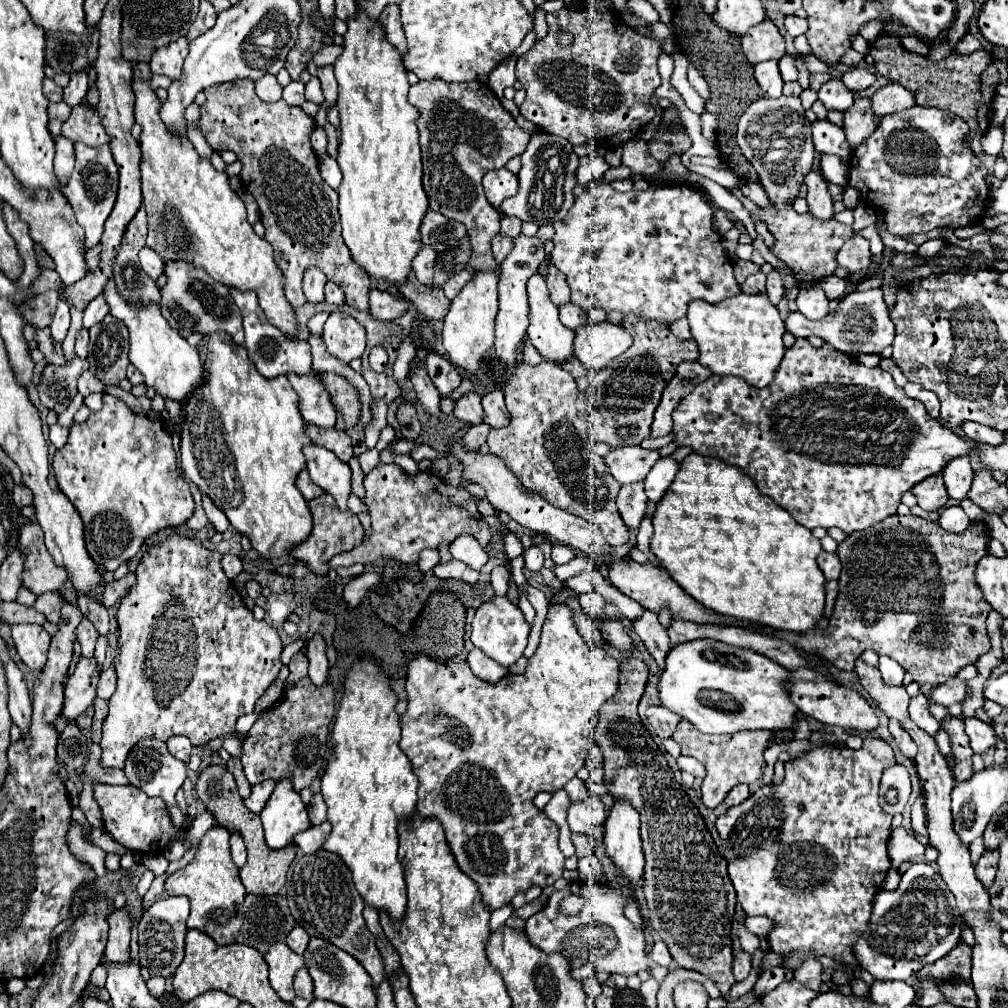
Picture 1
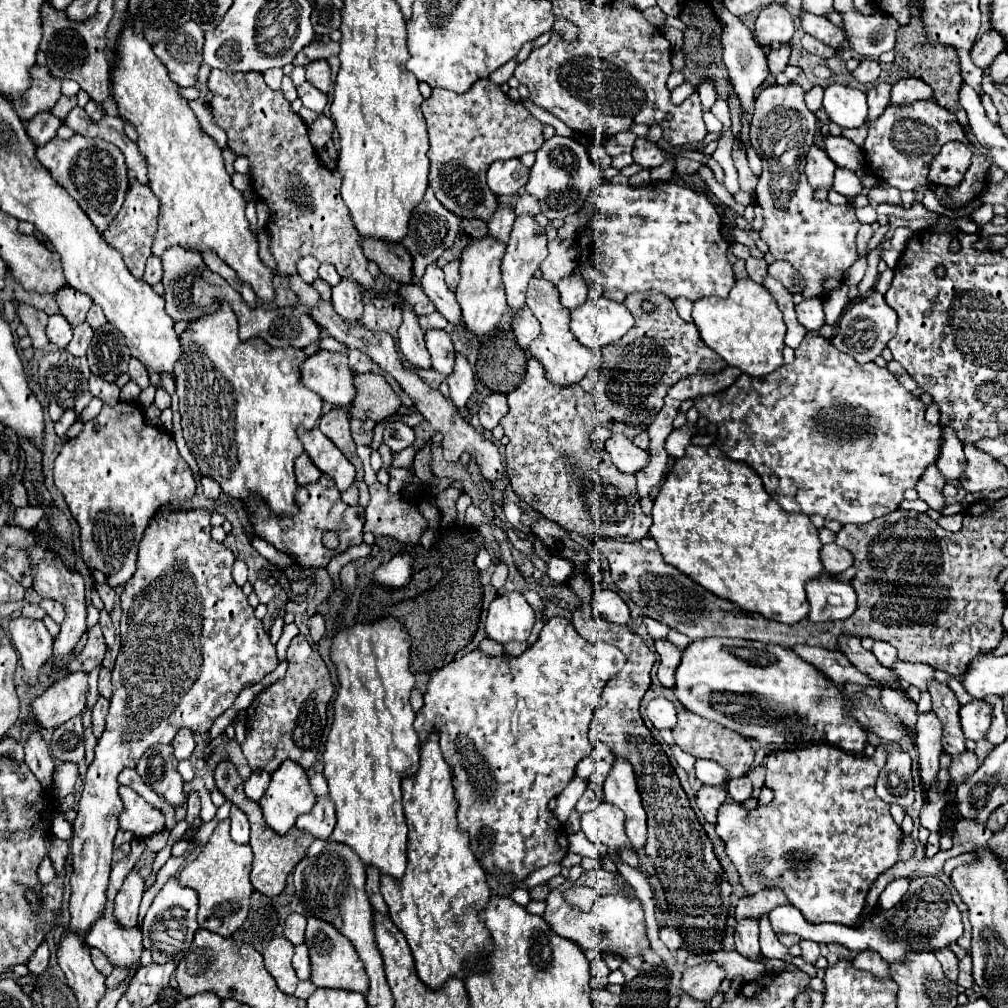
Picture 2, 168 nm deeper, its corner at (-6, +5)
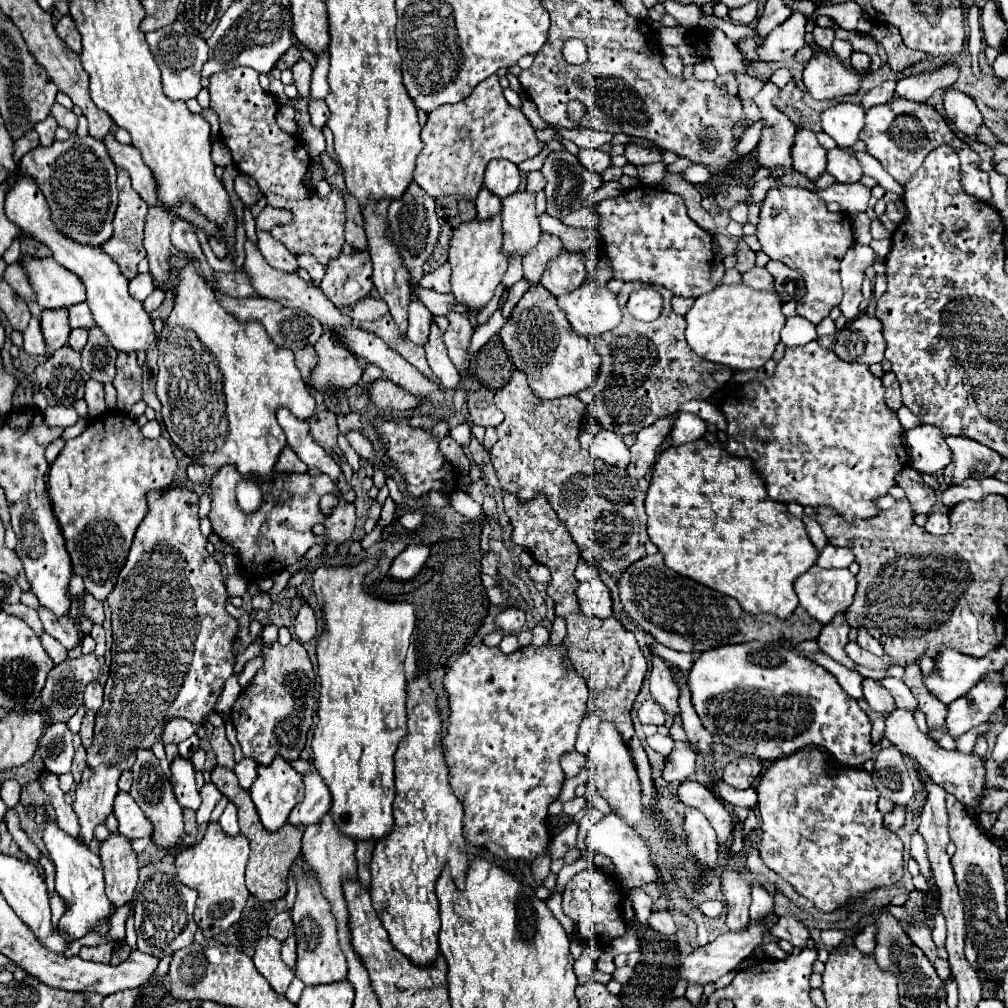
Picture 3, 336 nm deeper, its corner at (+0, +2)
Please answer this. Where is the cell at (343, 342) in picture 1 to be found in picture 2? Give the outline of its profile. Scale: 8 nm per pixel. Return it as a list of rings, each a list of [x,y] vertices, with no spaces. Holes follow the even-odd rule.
[[[342,280],[338,286],[332,288],[332,306],[342,320],[360,322],[362,320],[362,294],[358,284],[352,280]]]

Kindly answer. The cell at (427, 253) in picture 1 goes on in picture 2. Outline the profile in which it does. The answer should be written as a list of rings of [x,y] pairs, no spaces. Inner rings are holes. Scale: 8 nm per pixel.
[[[430,264],[420,280],[426,296],[430,298],[430,302],[436,306],[436,310],[452,324],[462,324],[462,316],[460,316],[460,308],[458,302],[454,298],[454,292],[446,286],[444,282],[444,272],[438,264]]]

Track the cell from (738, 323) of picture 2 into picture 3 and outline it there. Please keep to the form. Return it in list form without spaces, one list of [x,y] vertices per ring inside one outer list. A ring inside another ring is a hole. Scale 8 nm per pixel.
[[[718,285],[714,291],[698,297],[686,313],[686,341],[692,351],[712,363],[730,369],[760,369],[774,353],[780,341],[780,329],[786,323],[782,315],[784,301],[776,291],[756,291],[748,285]]]

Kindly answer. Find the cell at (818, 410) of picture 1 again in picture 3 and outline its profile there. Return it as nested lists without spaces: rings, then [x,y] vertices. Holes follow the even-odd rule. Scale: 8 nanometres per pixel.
[[[818,341],[804,347],[786,349],[772,377],[752,381],[742,387],[742,393],[722,405],[728,419],[726,449],[736,457],[754,459],[754,469],[764,477],[768,495],[776,501],[798,501],[800,505],[830,505],[846,521],[870,519],[878,513],[874,499],[886,495],[896,485],[894,477],[908,463],[902,445],[904,429],[884,403],[884,387],[866,365],[846,363],[832,349],[824,349]]]

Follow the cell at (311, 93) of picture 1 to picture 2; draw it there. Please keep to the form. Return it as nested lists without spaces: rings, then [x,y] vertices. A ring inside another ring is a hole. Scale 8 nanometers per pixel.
[[[304,82],[302,86],[297,87],[298,98],[304,102],[304,106],[311,110],[316,110],[318,114],[322,114],[324,106],[326,106],[326,94],[320,92],[318,88],[314,88],[310,82]]]

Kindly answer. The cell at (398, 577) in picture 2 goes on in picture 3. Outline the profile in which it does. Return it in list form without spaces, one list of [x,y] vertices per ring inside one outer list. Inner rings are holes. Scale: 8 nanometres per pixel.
[[[410,545],[404,553],[400,553],[392,567],[390,567],[390,575],[394,579],[400,579],[400,581],[406,581],[406,579],[412,579],[420,569],[422,565],[426,563],[430,555],[430,549],[424,547],[424,545]]]

